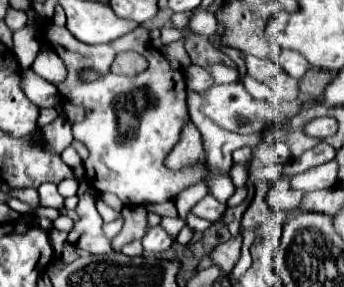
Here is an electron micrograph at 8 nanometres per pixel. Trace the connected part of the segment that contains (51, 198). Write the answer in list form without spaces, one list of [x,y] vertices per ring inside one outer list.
[[[41,185],[39,187],[39,203],[43,207],[55,207],[55,209],[61,209],[63,207],[63,197],[59,195],[57,191],[57,185]]]

